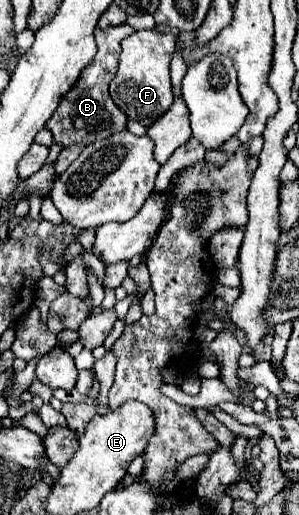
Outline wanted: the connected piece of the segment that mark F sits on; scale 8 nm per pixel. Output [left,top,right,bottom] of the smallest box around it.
[110,30,176,128]

